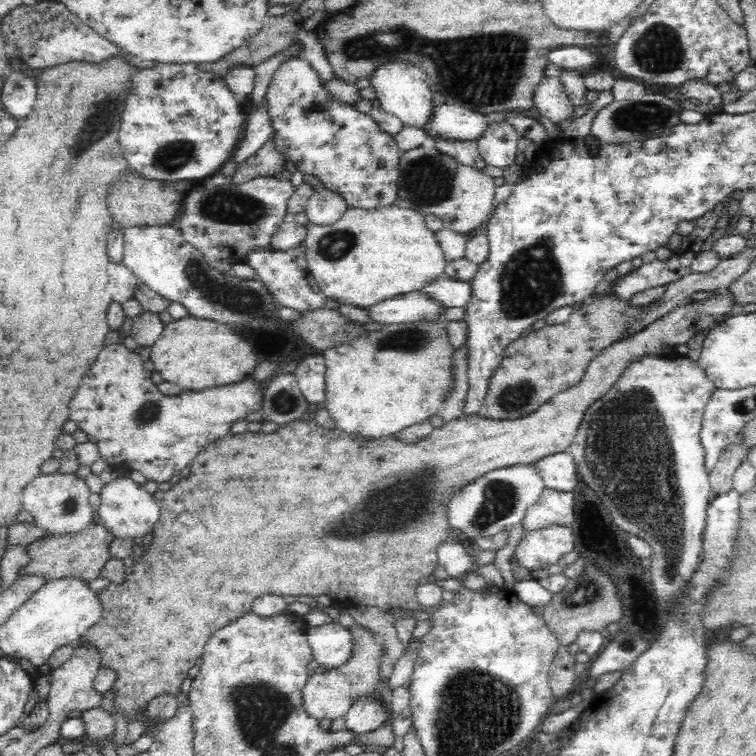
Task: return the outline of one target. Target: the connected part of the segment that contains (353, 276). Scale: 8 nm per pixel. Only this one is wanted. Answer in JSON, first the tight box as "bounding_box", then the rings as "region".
{"bounding_box":[306,206,446,308],"region":[[[376,206],[376,208],[348,208],[340,220],[334,224],[310,224],[306,238],[306,262],[308,274],[316,280],[320,292],[336,300],[338,304],[348,304],[354,308],[368,308],[382,300],[400,298],[418,292],[424,284],[436,280],[444,274],[446,256],[434,232],[426,226],[426,216],[416,210],[406,210],[398,206]]]}

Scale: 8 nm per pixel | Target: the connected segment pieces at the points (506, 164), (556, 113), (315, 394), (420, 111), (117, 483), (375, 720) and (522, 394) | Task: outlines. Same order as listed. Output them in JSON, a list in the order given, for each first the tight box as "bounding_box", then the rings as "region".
[{"bounding_box":[478,120,518,170],"region":[[[508,120],[490,122],[478,136],[480,156],[486,162],[486,166],[494,166],[500,170],[510,168],[516,162],[518,138],[518,130]]]},{"bounding_box":[534,78,574,124],"region":[[[542,78],[534,94],[534,108],[538,108],[540,116],[548,118],[552,124],[562,124],[574,114],[562,78]]]},{"bounding_box":[294,354,326,404],"region":[[[318,354],[306,358],[304,362],[298,364],[294,374],[310,404],[326,402],[326,358],[324,356]]]},{"bounding_box":[368,58,434,130],"region":[[[392,58],[392,60],[386,60],[378,66],[374,66],[368,80],[370,80],[370,88],[374,88],[374,92],[376,92],[376,100],[380,100],[382,112],[396,116],[402,122],[402,126],[412,126],[412,128],[424,130],[424,126],[428,124],[428,120],[432,116],[434,94],[430,90],[428,76],[422,68],[412,66],[412,62],[408,62],[408,60]]]},{"bounding_box":[100,478,160,538],"region":[[[114,478],[108,484],[104,484],[100,492],[100,522],[110,528],[118,538],[142,538],[148,532],[154,530],[160,518],[160,506],[152,492],[148,492],[144,486],[140,486],[134,478]]]},{"bounding_box":[346,694,392,736],"region":[[[364,694],[354,698],[350,710],[346,714],[346,730],[356,732],[358,736],[366,736],[378,730],[378,726],[386,726],[392,720],[392,708],[380,700],[378,694]]]},{"bounding_box":[478,290,640,420],"region":[[[616,290],[614,294],[602,296],[600,300],[576,310],[566,324],[546,324],[546,328],[534,330],[530,336],[516,340],[506,348],[504,364],[494,374],[478,416],[488,420],[516,420],[532,414],[550,398],[576,386],[584,378],[592,360],[618,340],[626,320],[636,316],[638,310],[640,308],[630,308]]]}]

